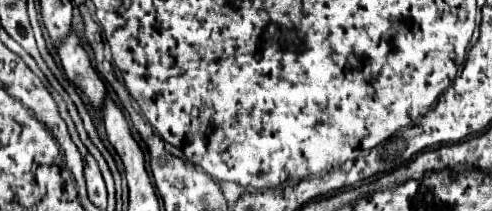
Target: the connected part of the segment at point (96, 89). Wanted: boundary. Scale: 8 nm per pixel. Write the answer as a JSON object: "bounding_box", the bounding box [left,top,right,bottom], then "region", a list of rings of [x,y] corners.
{"bounding_box":[58,32,106,110],"region":[[[70,32],[70,36],[58,46],[58,56],[68,80],[86,94],[94,110],[102,110],[102,104],[106,100],[106,86],[98,72],[92,68],[90,58],[74,32]]]}

